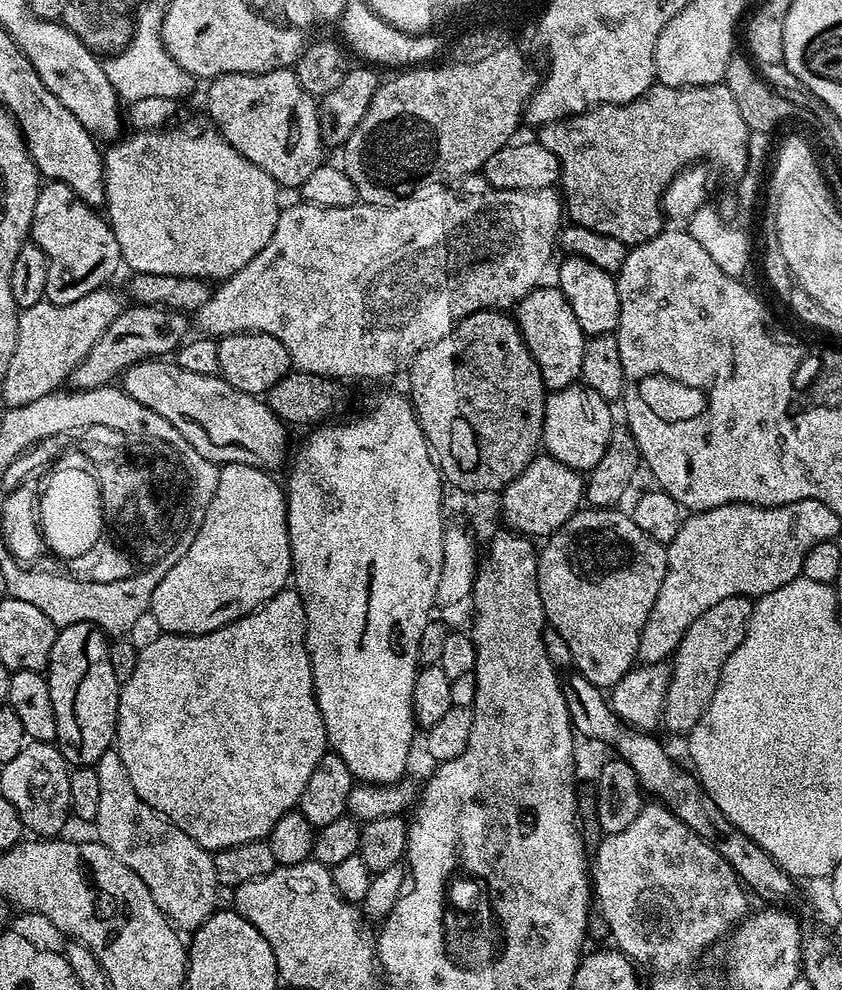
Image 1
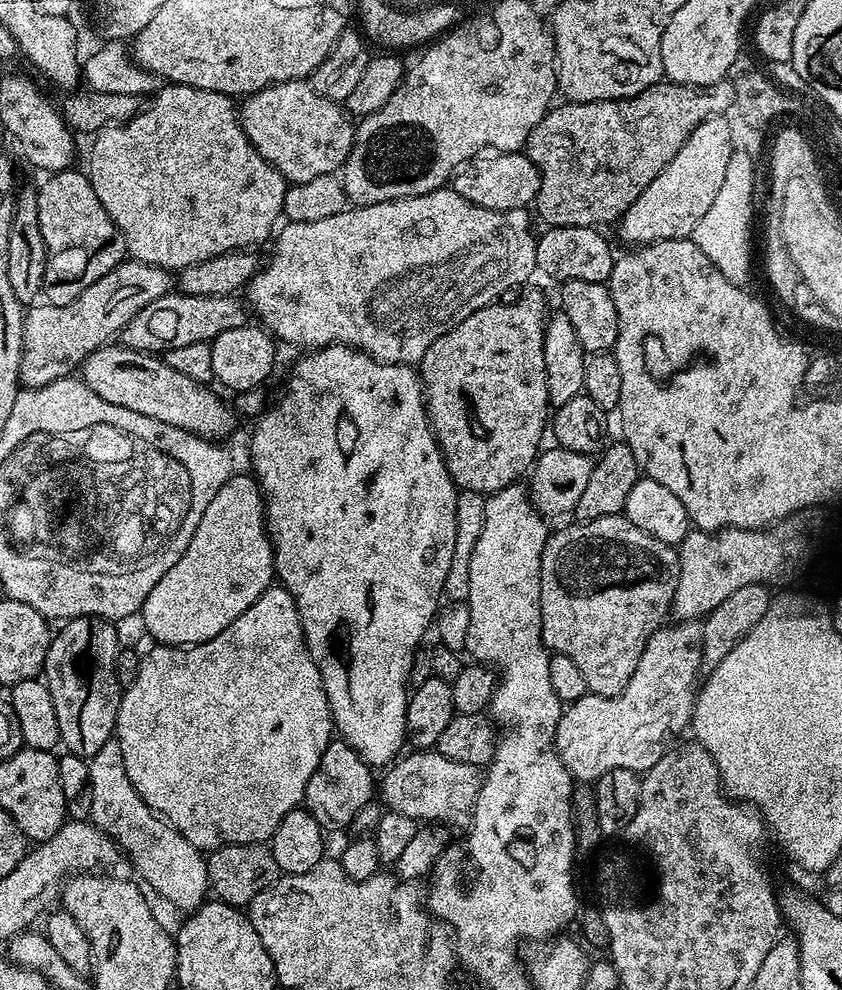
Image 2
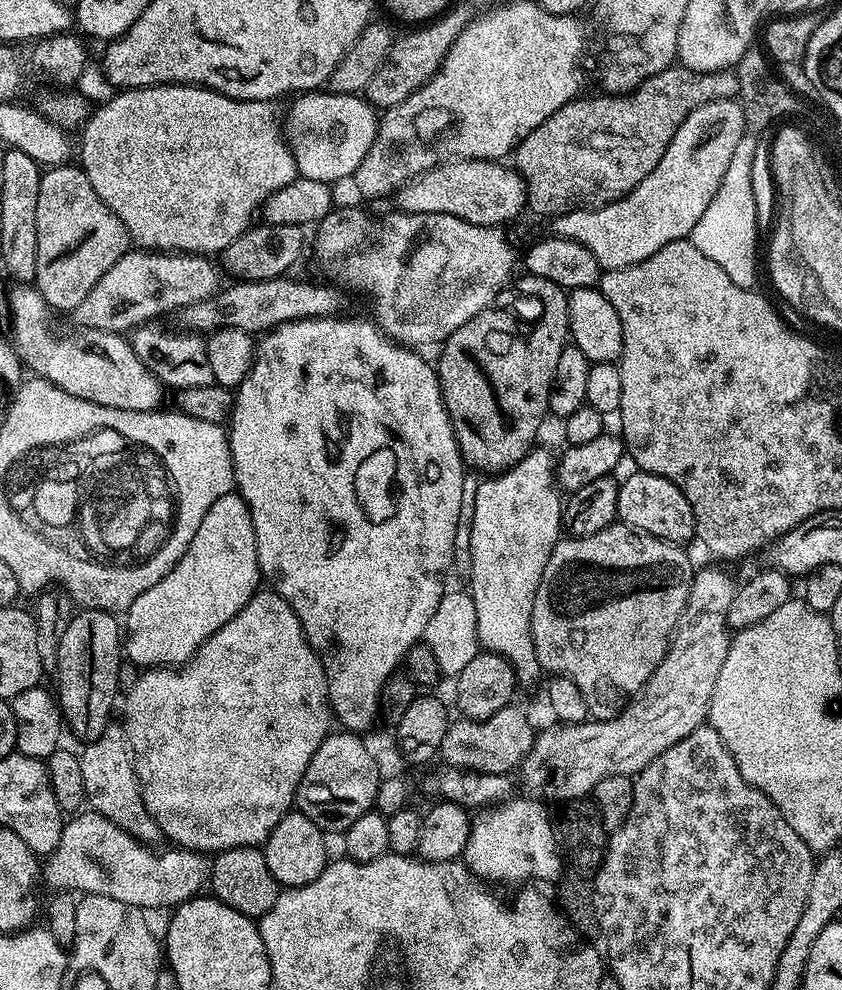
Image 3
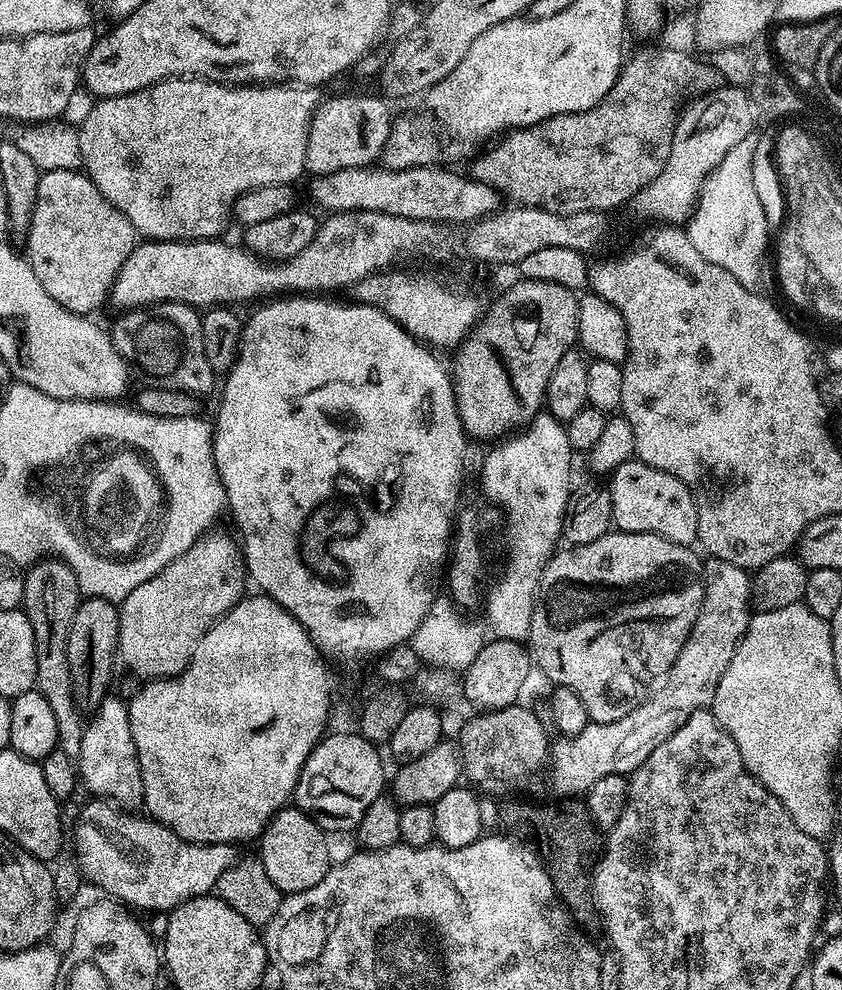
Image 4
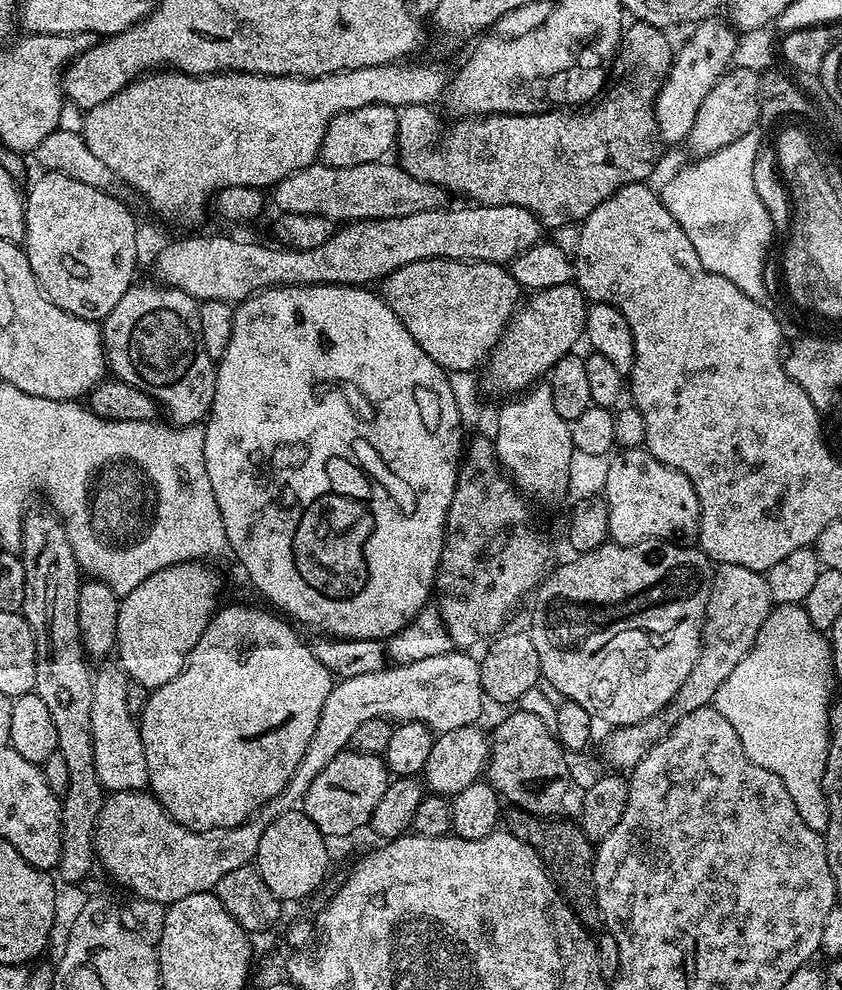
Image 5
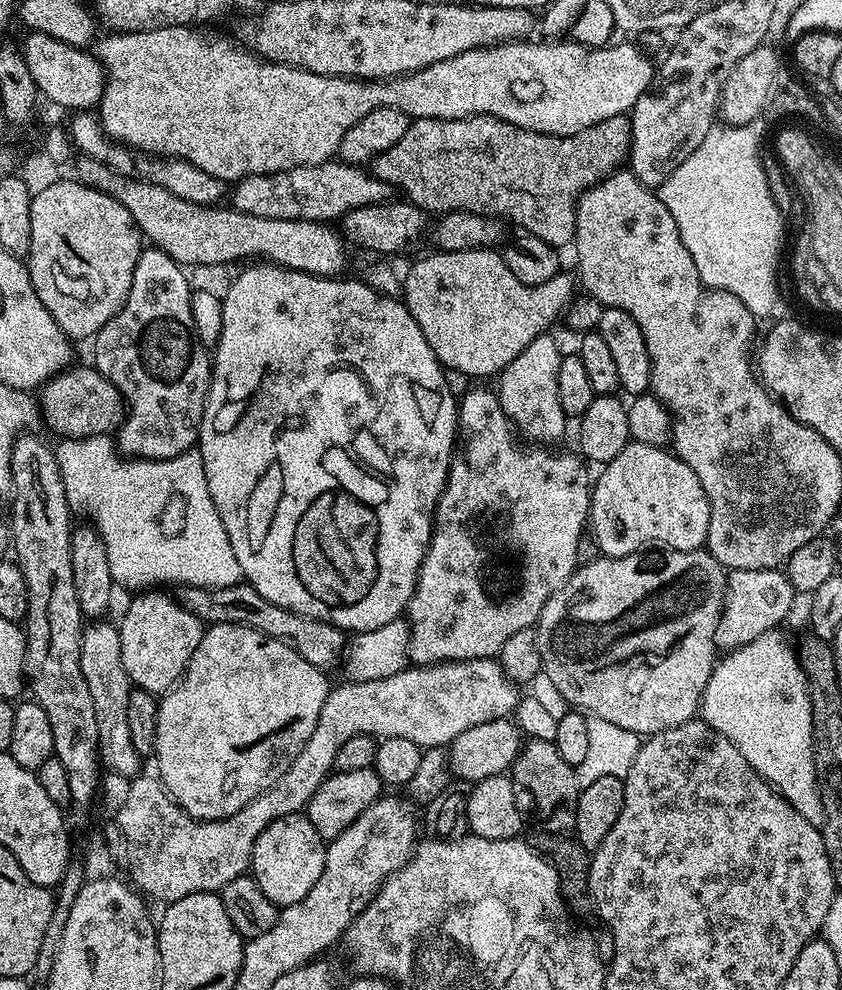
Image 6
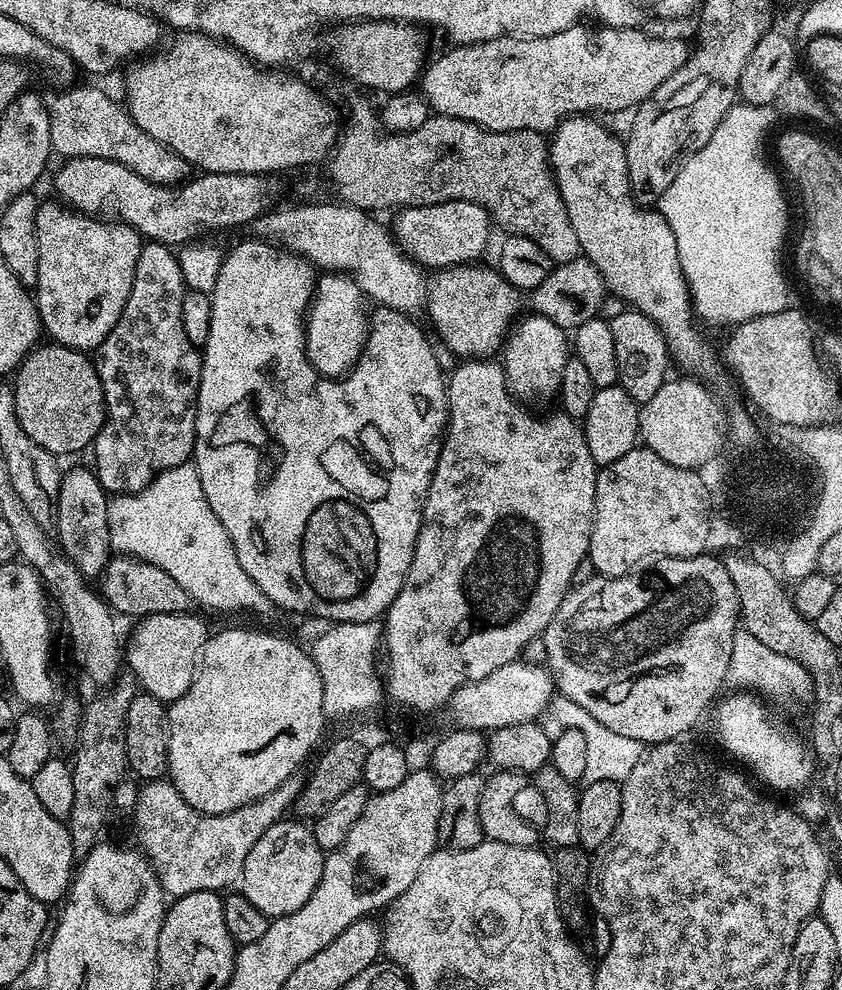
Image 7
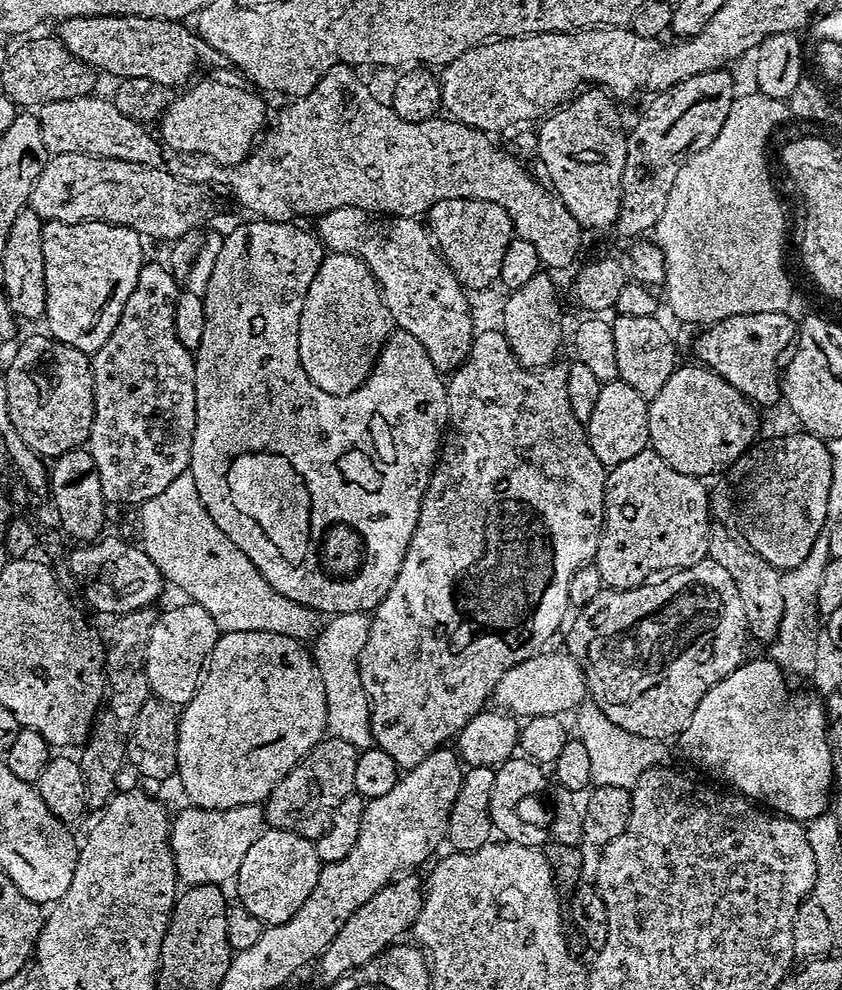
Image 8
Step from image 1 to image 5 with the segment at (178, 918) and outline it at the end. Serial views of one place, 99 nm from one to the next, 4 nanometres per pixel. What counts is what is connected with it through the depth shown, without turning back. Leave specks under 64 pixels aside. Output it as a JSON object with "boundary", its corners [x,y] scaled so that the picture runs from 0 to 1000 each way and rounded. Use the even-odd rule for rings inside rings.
{"boundary":[[[124,669],[109,684],[107,741],[112,745],[112,778],[128,800],[165,800],[176,796],[173,758],[169,754],[163,724],[150,709],[152,684],[138,669]],[[133,670],[133,671],[128,671]]]}

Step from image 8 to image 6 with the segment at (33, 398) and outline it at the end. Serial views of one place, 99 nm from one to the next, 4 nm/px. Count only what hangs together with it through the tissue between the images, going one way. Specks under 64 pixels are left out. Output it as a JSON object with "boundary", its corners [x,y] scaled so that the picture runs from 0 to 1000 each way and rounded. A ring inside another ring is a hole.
{"boundary":[[[82,370],[77,372],[76,375],[63,380],[56,388],[46,393],[46,419],[50,421],[50,424],[53,424],[53,426],[57,427],[58,434],[68,436],[68,441],[71,442],[91,444],[93,442],[102,442],[103,440],[126,440],[137,437],[150,423],[147,399],[145,399],[120,376],[115,376],[113,371],[90,371],[91,370]]]}

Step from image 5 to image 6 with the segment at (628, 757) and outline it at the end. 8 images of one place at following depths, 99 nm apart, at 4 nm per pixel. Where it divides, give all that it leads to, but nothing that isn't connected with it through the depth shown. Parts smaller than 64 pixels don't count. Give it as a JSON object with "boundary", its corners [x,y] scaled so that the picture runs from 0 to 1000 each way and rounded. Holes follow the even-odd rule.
{"boundary":[[[868,575],[860,587],[860,615],[855,618],[855,628],[850,637],[850,654],[855,657],[880,655],[905,640],[925,635],[926,629],[941,614],[941,605],[948,599],[930,577]]]}

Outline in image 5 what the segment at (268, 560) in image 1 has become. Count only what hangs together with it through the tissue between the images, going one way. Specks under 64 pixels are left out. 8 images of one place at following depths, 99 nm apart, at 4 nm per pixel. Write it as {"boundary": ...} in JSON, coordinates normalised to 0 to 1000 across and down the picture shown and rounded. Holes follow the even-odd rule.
{"boundary":[[[242,568],[208,570],[188,576],[188,580],[178,580],[173,588],[164,588],[159,596],[154,596],[143,607],[140,616],[140,636],[138,637],[137,662],[147,676],[147,682],[159,689],[169,689],[177,697],[202,689],[219,675],[221,665],[226,665],[226,657],[235,653],[235,644],[252,627],[259,617],[257,601],[261,598],[261,582]]]}

